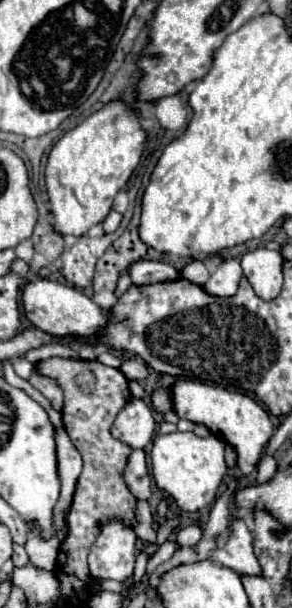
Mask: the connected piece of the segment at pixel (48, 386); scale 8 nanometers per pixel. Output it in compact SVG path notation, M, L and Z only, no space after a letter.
M33 364L33 372L31 372L29 382L31 382L33 388L37 388L37 390L51 402L51 406L53 406L57 412L63 410L63 398L65 398L65 396L63 396L61 386L59 386L53 378L41 374L39 368L37 368L37 364Z

